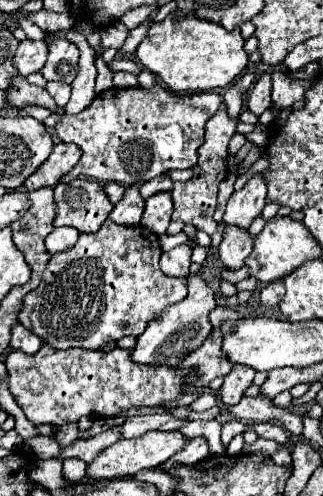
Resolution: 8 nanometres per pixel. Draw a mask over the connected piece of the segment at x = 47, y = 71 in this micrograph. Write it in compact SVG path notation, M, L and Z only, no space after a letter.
M56 40L50 44L48 62L42 68L42 74L48 82L72 84L78 74L78 48L72 42Z

